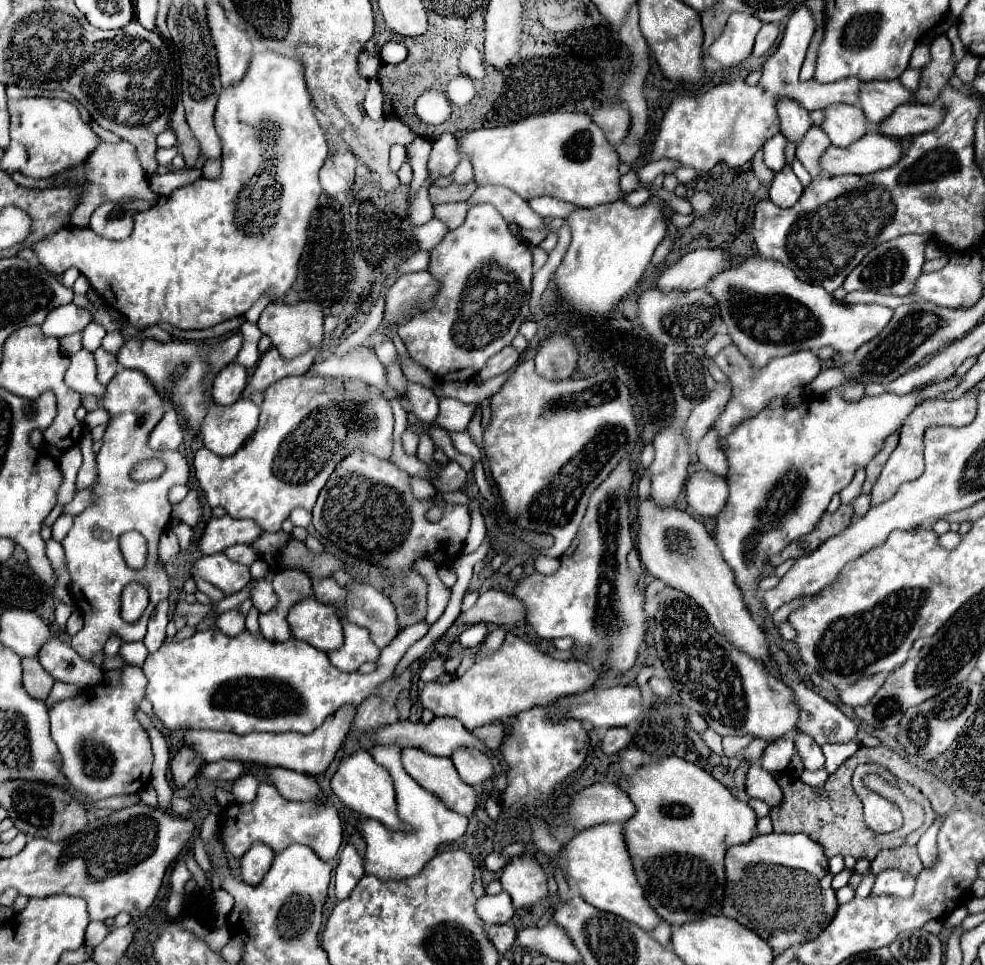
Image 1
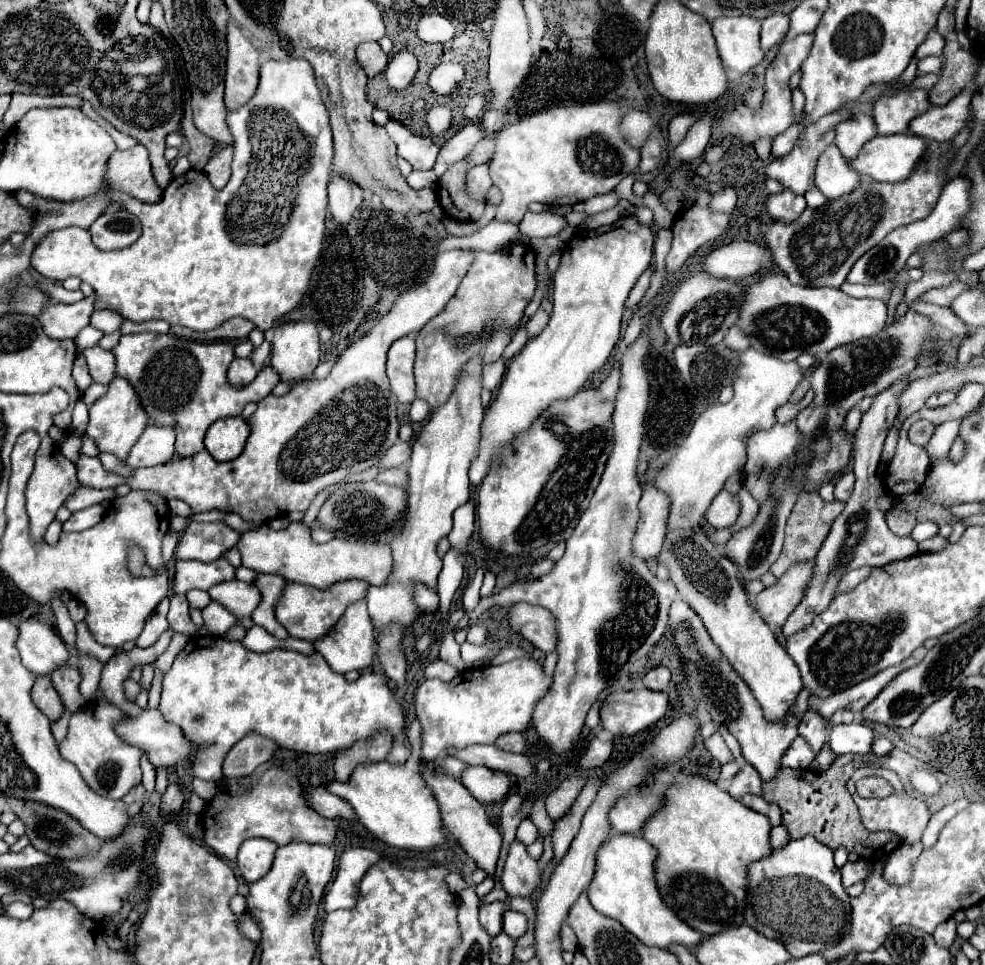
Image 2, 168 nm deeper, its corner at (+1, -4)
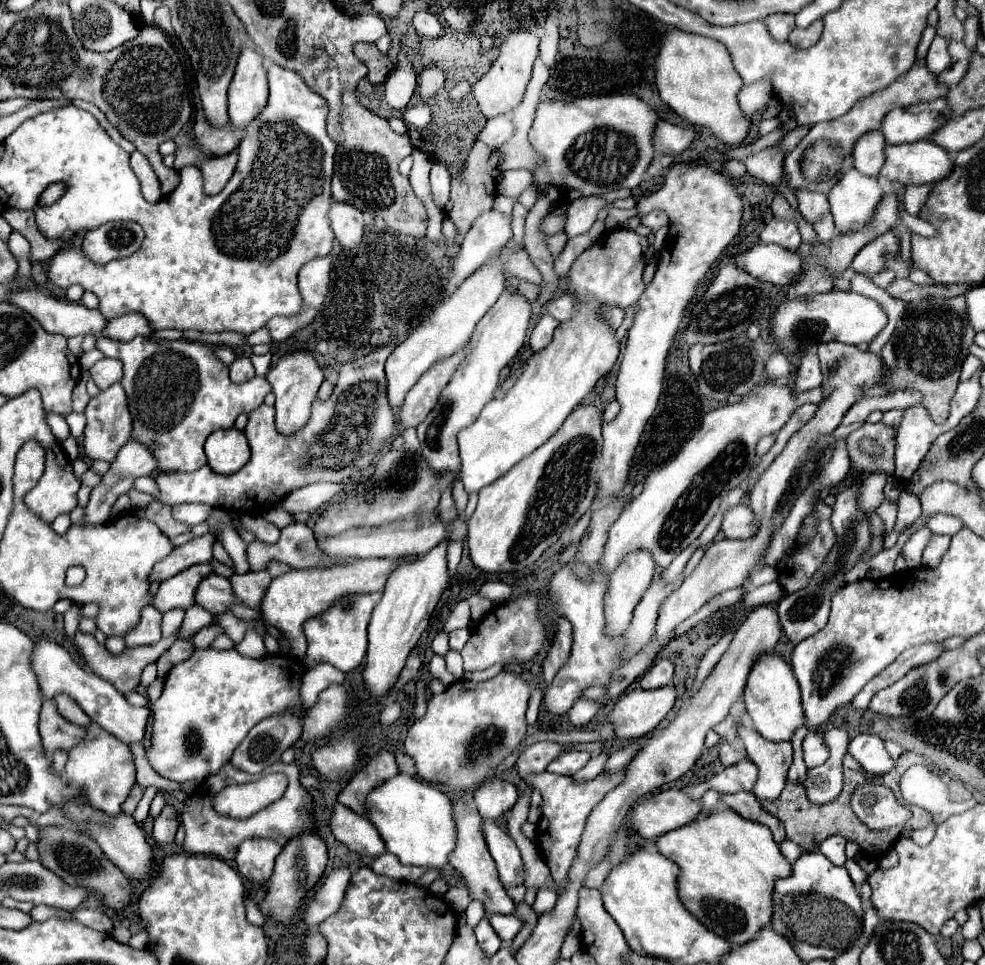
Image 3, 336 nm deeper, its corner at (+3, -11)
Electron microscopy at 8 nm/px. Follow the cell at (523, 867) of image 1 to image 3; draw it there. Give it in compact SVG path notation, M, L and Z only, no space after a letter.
M483 821L481 831L483 831L483 837L487 841L489 853L491 853L491 857L497 863L497 871L499 871L501 883L505 887L507 885L519 885L519 883L523 883L525 881L523 861L521 861L517 845L509 837L509 833L505 829L501 829L493 821Z

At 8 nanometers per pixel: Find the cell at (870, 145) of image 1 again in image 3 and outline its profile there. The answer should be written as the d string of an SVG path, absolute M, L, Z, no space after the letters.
M925 139L921 143L903 143L901 147L887 145L887 161L881 177L903 185L939 183L953 173L951 155L937 143Z

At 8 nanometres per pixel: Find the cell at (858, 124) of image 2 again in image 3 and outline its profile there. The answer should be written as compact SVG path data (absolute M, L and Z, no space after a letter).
M871 131L869 135L863 135L853 149L855 169L861 171L863 175L877 177L885 163L885 147L887 141L881 131Z

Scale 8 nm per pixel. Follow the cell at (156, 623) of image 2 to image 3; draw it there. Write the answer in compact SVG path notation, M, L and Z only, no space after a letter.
M153 605L143 607L139 623L133 629L129 629L125 635L127 647L157 643L161 639L161 617L163 615Z

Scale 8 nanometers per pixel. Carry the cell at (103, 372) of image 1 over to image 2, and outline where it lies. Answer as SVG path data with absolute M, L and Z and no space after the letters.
M93 346L93 348L83 350L83 356L87 358L87 366L89 366L89 372L91 372L95 382L107 386L115 378L115 356L113 356L113 352L107 352L99 346Z

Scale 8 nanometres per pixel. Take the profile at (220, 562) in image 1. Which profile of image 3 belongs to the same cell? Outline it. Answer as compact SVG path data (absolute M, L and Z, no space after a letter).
M201 563L163 581L154 596L154 607L162 613L169 611L172 607L186 610L195 603L195 589L199 581L211 571L213 567L209 563Z

